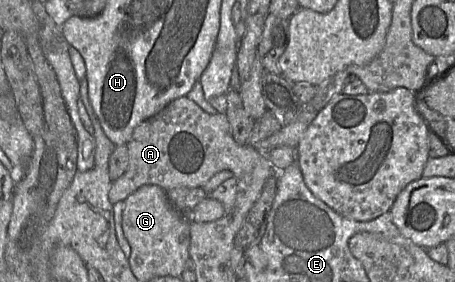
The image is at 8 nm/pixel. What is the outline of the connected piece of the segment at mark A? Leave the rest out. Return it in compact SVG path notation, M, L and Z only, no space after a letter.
M187 96L173 100L159 113L135 127L126 147L127 169L111 183L108 194L112 206L119 201L125 201L130 194L144 185L157 185L165 191L176 187L203 187L223 170L232 172L238 178L252 172L263 160L268 160L267 153L261 153L249 144L240 145L233 139L225 113L208 114Z

